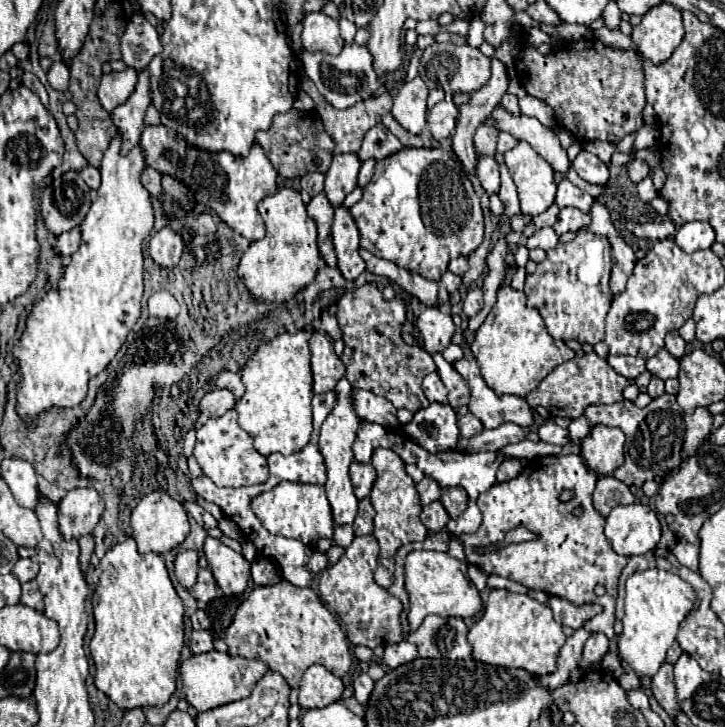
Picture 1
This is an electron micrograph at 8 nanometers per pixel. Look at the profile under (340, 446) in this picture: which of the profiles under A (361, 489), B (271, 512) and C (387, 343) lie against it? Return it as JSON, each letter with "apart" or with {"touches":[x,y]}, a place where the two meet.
{"A":{"touches":[351,482]},"B":{"touches":[330,506]},"C":{"touches":[348,381]}}

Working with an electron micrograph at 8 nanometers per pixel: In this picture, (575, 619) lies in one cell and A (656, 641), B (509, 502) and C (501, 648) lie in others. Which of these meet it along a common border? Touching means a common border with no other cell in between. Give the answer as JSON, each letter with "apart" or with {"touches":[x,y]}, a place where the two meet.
{"A":"apart","B":{"touches":[580,605]},"C":{"touches":[552,615]}}

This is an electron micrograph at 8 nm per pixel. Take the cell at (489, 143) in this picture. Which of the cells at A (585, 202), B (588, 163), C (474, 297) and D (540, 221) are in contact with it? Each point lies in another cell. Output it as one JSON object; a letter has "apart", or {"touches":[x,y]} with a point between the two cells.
{"A":"apart","B":"apart","C":"apart","D":"apart"}

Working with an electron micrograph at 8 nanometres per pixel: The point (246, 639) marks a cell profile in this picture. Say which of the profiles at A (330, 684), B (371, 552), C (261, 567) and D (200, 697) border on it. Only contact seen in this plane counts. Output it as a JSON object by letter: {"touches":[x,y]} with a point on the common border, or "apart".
{"A":{"touches":[322,666]},"B":{"touches":[336,617]},"C":{"touches":[268,585]},"D":{"touches":[248,658]}}

